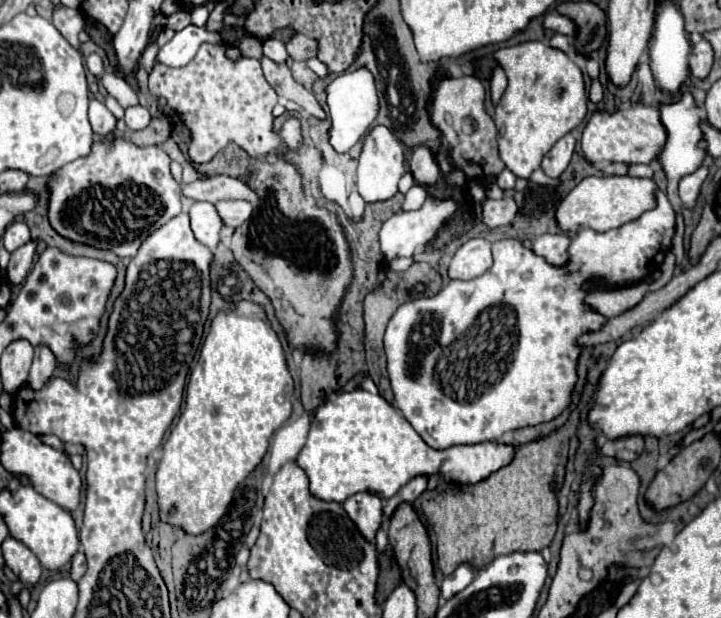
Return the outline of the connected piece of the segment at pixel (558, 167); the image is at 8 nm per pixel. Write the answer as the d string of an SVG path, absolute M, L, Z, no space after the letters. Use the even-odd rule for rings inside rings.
M566 134L566 136L562 136L562 138L548 150L548 154L542 158L542 170L544 170L550 178L558 178L558 176L566 170L570 158L572 158L572 152L574 152L574 144L576 144L574 136L572 136L572 134Z

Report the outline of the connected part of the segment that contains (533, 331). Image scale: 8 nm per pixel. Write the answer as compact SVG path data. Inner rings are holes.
M658 192L656 194L656 208L654 210L648 210L644 212L638 220L634 222L628 222L620 228L612 228L612 230L606 230L606 232L594 232L594 230L582 230L578 232L578 236L572 240L570 244L570 262L564 266L564 268L554 268L550 264L546 264L544 258L536 256L532 250L524 248L518 240L498 240L492 244L492 254L494 254L494 264L492 268L474 278L474 280L452 280L448 286L444 286L436 296L430 296L430 298L414 298L410 302L404 302L392 316L392 320L388 322L388 328L386 328L386 334L384 334L384 350L386 350L386 358L388 358L388 376L390 376L390 386L392 386L392 392L394 392L394 406L402 412L402 416L412 424L412 428L422 436L422 440L430 446L430 448L436 448L436 450L446 450L450 446L456 446L456 444L480 444L480 442L494 442L498 440L502 434L506 432L512 432L516 428L522 428L522 426L534 426L534 424L540 424L540 422L548 422L552 420L554 416L558 416L568 404L570 404L570 394L572 394L572 388L576 384L576 364L578 364L578 356L580 356L580 346L576 344L576 338L588 330L598 330L606 318L592 312L586 304L584 304L584 296L586 292L582 290L582 282L586 280L604 280L608 284L618 284L618 286L624 286L624 284L632 284L632 282L640 282L644 280L652 270L656 270L664 256L668 254L670 250L670 244L672 244L672 236L674 236L674 220L676 220L676 214L672 210L672 204L668 202L666 194L664 192ZM474 332L474 340L468 344L464 338L468 334Z

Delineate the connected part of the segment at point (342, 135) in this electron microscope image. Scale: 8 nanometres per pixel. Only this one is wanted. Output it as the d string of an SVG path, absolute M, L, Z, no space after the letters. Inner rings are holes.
M356 68L356 70L346 70L344 74L332 78L324 86L324 92L326 92L328 118L330 118L328 142L338 154L344 154L364 138L364 134L370 130L370 126L376 120L376 114L380 110L376 84L368 68Z

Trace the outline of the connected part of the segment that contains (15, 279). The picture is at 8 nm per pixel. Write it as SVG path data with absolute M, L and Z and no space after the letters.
M30 240L28 244L24 244L24 246L20 246L18 250L12 252L12 258L10 258L10 264L8 264L8 272L6 272L10 284L16 286L26 278L28 270L32 268L34 252L36 252L36 242L34 240Z

